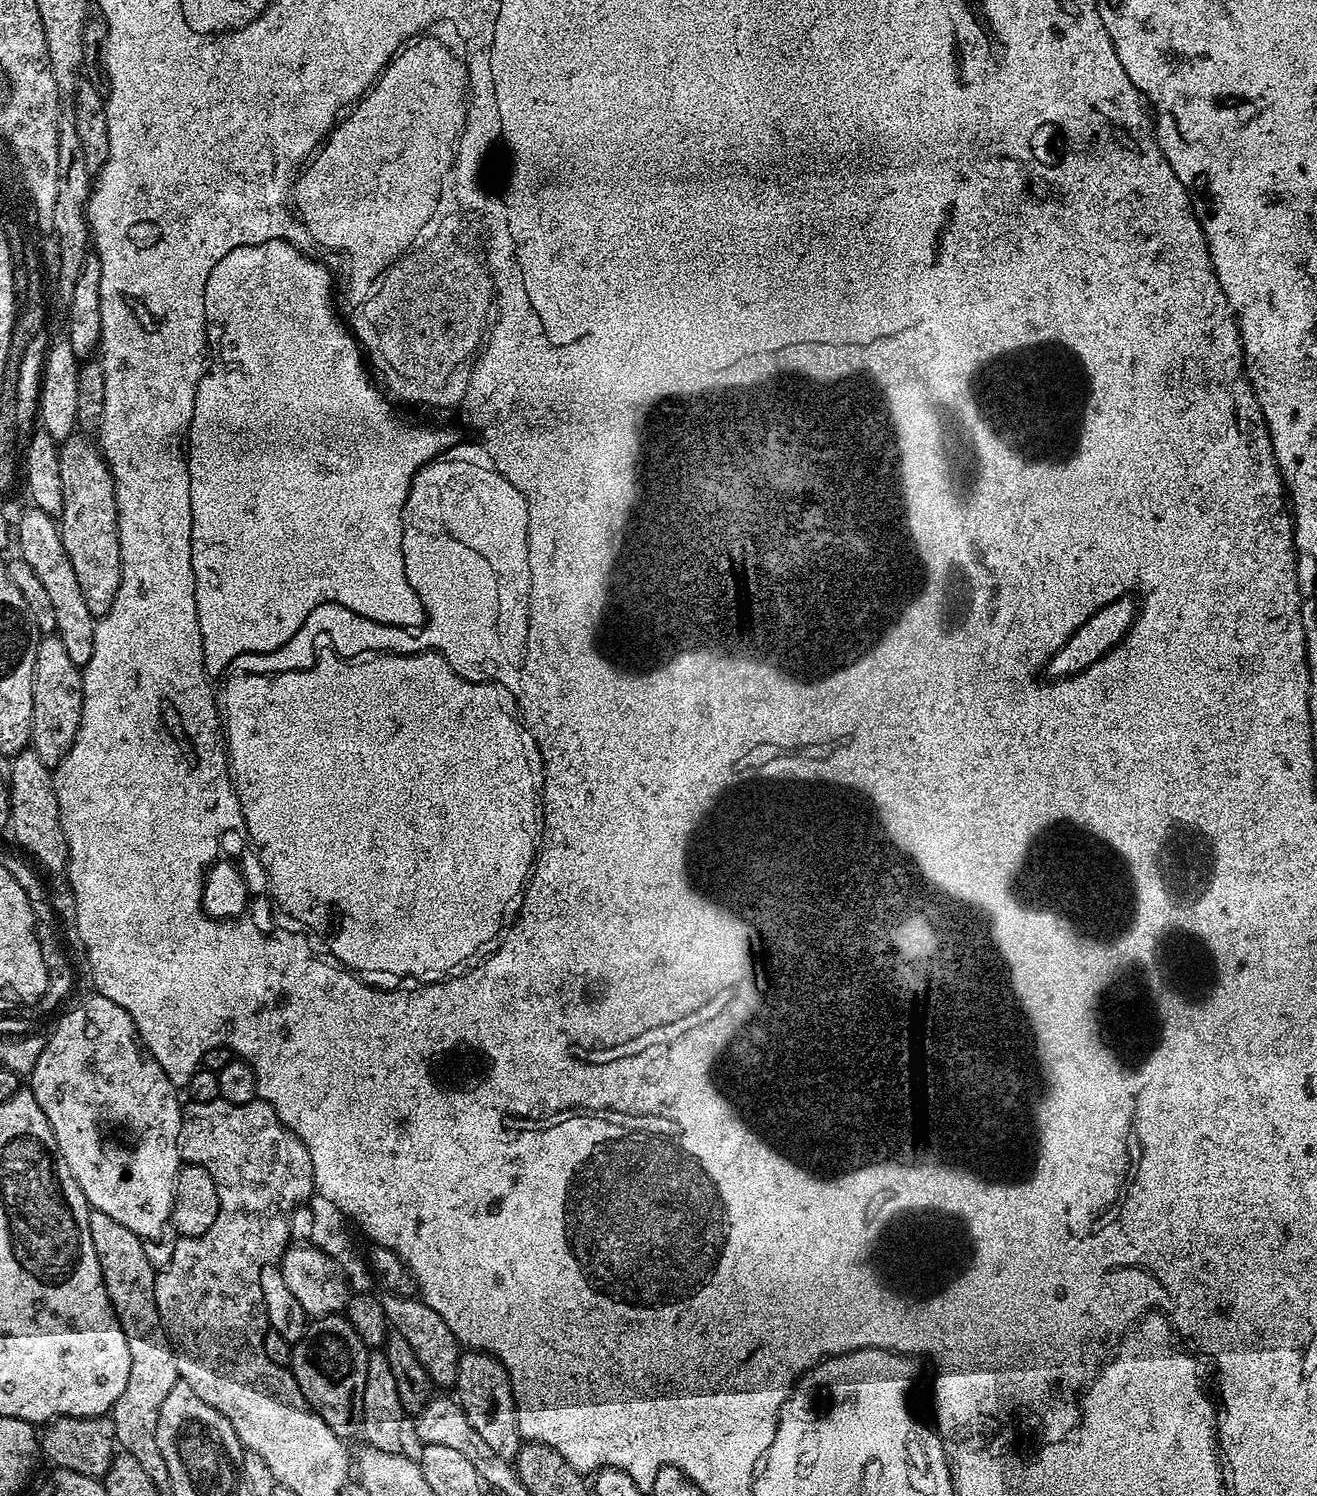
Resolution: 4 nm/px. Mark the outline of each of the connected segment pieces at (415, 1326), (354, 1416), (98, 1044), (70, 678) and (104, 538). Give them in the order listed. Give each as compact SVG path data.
M388 1294L383 1297L382 1303L391 1331L402 1334L402 1338L406 1338L406 1342L410 1342L414 1354L418 1354L418 1362L422 1362L433 1385L440 1387L441 1384L444 1387L441 1389L451 1389L456 1383L456 1371L462 1355L462 1345L450 1330L450 1326L446 1326L442 1314L435 1312L423 1300L412 1296Z
M342 1314L321 1316L309 1323L304 1337L291 1345L290 1371L313 1412L342 1438L356 1436L362 1418L362 1390L366 1390L366 1362L369 1349L354 1334L354 1326Z
M92 994L89 1000L82 1001L73 1012L66 1013L61 1018L60 1025L53 1030L52 1037L50 1035L47 1037L42 1050L42 1058L38 1058L38 1062L32 1067L30 1079L32 1079L30 1091L34 1094L38 1106L42 1106L42 1114L46 1114L50 1126L54 1130L58 1150L62 1154L62 1158L66 1158L66 1166L70 1166L70 1174L74 1174L89 1205L95 1211L110 1214L110 1218L114 1218L114 1222L122 1222L122 1226L126 1226L126 1230L134 1230L134 1234L138 1234L142 1238L158 1234L158 1230L162 1230L162 1226L169 1223L172 1215L174 1182L182 1167L178 1146L182 1100L176 1097L179 1096L178 1089L170 1082L166 1070L162 1070L162 1066L158 1066L158 1062L149 1054L148 1049L140 1043L140 1036L136 1033L136 1027L130 1014L126 1014L126 1010L122 1010L122 1006L110 1002L110 998Z
M54 634L43 637L38 646L38 658L34 662L34 710L32 711L31 751L46 762L50 769L56 769L74 746L82 718L84 701L84 677L82 669L74 666L60 639Z
M75 434L68 441L59 445L60 461L59 468L62 469L62 514L58 518L60 525L60 537L62 538L62 546L66 546L66 554L70 558L70 566L74 566L74 574L78 578L78 586L82 589L82 598L86 598L86 606L90 610L90 614L94 617L104 616L112 606L114 606L114 598L118 598L118 586L122 582L122 558L120 557L120 531L118 530L118 510L116 509L116 491L114 490L115 479L112 472L108 469L108 462L103 452L95 443L92 444L91 439L85 438L83 435Z

